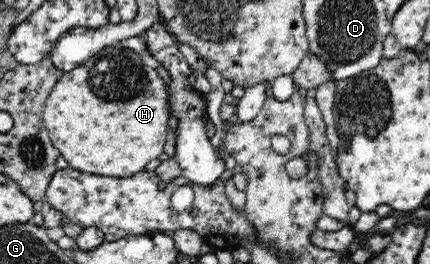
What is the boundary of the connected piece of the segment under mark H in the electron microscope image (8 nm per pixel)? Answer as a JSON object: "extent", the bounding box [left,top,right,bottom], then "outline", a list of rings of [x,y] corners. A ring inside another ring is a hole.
{"extent":[43,46,171,178],"outline":[[[112,46],[105,47],[82,66],[63,72],[47,98],[43,123],[53,147],[65,157],[72,169],[125,178],[142,171],[146,163],[163,153],[164,142],[168,137],[168,121],[171,119],[168,95],[168,85],[158,76],[156,69],[144,65],[139,54],[113,49]]]}

